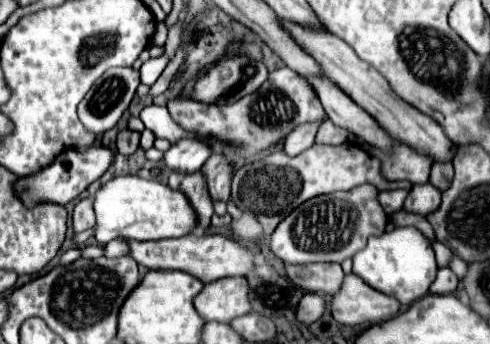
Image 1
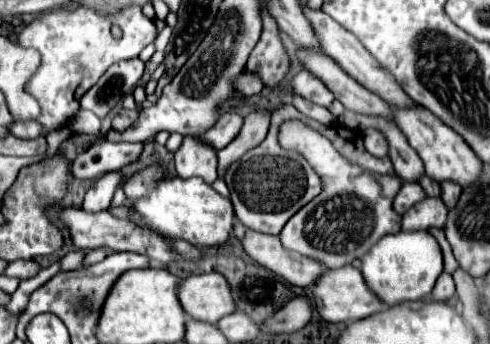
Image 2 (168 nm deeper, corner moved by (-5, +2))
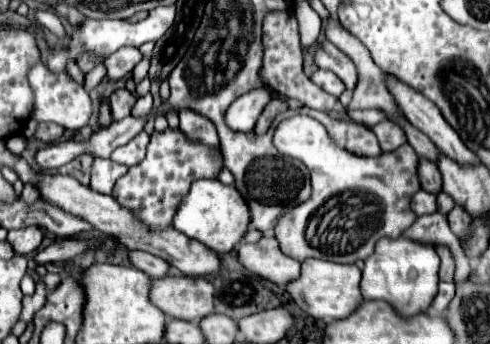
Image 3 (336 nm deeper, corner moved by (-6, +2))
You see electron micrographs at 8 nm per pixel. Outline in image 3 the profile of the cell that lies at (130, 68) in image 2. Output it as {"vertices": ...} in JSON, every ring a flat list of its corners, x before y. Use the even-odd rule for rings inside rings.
{"vertices":[[122,47,116,53,108,55,104,65,108,71,108,77,112,79,120,79,120,77,128,77,134,69,134,65,142,59,142,53,136,47]]}

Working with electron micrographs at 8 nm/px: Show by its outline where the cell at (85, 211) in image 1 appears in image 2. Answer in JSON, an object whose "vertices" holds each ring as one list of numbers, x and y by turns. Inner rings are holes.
{"vertices":[[113,171,113,173,107,173,103,175,101,179,97,179,97,183,87,191,85,195,85,201,83,201,83,211,87,213,99,213,99,211,105,211,113,199,113,193,117,189,121,181,121,173,119,171]]}

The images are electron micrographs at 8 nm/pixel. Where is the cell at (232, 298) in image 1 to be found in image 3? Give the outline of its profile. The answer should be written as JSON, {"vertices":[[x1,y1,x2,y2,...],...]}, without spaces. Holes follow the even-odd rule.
{"vertices":[[166,275,152,279,150,303,168,317,198,323,214,311,214,287,204,277]]}

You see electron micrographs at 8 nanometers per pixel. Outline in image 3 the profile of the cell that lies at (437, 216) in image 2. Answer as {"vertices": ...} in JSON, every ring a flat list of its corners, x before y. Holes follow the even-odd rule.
{"vertices":[[432,213,426,217,418,217,410,229,402,235,410,241,422,243,422,245,444,245,450,249,454,261,456,261,456,283,464,281,470,275,470,259,464,255,462,245,458,243,458,237,448,227,448,219,440,213]]}

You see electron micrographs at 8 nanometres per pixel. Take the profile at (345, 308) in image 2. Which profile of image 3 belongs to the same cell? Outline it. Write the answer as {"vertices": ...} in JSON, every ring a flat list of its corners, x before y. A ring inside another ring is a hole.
{"vertices":[[306,259,302,261,302,271,298,279,286,285,286,291,294,299,294,303,314,319,334,321,344,319,362,303,362,295,358,291,358,267,356,265,340,265,322,259]]}

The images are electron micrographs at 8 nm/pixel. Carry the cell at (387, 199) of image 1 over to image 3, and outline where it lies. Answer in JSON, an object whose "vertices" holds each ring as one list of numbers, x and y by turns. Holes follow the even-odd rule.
{"vertices":[[418,191,418,193,414,195,412,209,416,211,416,215,430,215,430,213,436,213,436,197,434,197,432,193]]}

